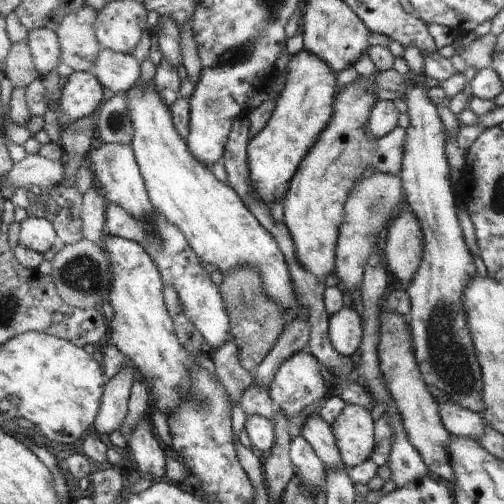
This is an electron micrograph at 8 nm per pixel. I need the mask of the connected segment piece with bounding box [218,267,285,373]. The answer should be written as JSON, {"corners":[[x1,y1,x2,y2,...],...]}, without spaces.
{"corners":[[246,267,232,269,229,273,218,277,218,284,230,320,230,340,233,340,239,350,239,364,247,373,254,372,275,345,285,320,274,306,274,302,271,303,263,293,253,270]]}

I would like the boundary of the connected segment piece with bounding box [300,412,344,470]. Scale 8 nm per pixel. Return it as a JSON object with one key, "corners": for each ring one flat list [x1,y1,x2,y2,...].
{"corners":[[317,412,302,418,300,436,307,442,308,446,311,446,313,452,317,454,317,458,321,460,324,468,337,470,337,468,344,466,341,460,339,460,331,428,321,419]]}

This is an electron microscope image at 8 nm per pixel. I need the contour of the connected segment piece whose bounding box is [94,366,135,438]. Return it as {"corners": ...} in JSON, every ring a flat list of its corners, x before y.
{"corners":[[129,366,123,368,115,378,107,380,102,406,94,425,95,432,101,435,101,438,109,436,115,430,120,431,129,415,134,383,135,370]]}

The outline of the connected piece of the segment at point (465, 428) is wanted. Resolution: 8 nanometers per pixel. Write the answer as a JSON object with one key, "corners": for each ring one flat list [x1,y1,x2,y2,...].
{"corners":[[447,400,436,403,441,424,448,434,457,438,467,438,473,442,483,436,485,424,479,413,461,408,455,402]]}

